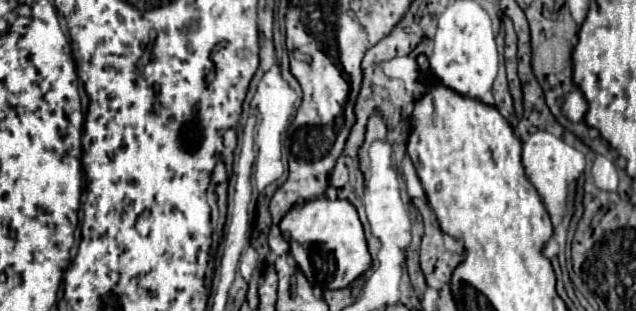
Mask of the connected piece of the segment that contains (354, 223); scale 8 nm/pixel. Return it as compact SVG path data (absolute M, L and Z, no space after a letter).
M313 199L303 207L293 207L281 221L281 233L291 245L291 253L309 283L321 289L343 289L371 267L363 225L357 209L343 199Z

